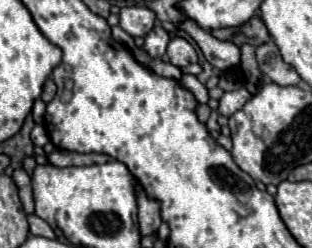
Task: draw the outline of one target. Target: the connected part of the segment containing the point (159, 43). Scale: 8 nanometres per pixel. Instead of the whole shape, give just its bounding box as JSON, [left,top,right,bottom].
[145,25,169,59]

